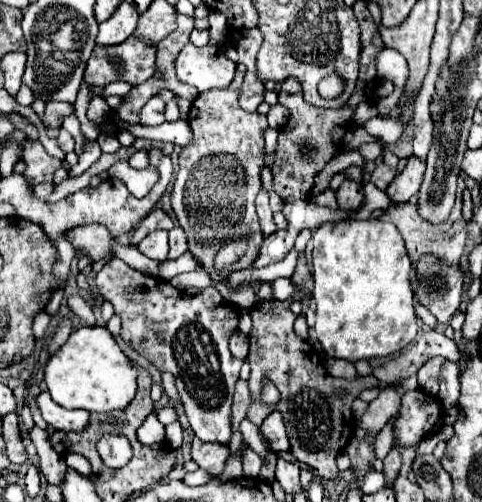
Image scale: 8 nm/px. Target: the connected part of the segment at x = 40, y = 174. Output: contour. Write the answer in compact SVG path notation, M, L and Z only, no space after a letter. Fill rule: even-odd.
M26 139L22 145L22 161L26 163L24 177L28 185L52 181L54 171L60 167L60 159L50 157L38 139Z

